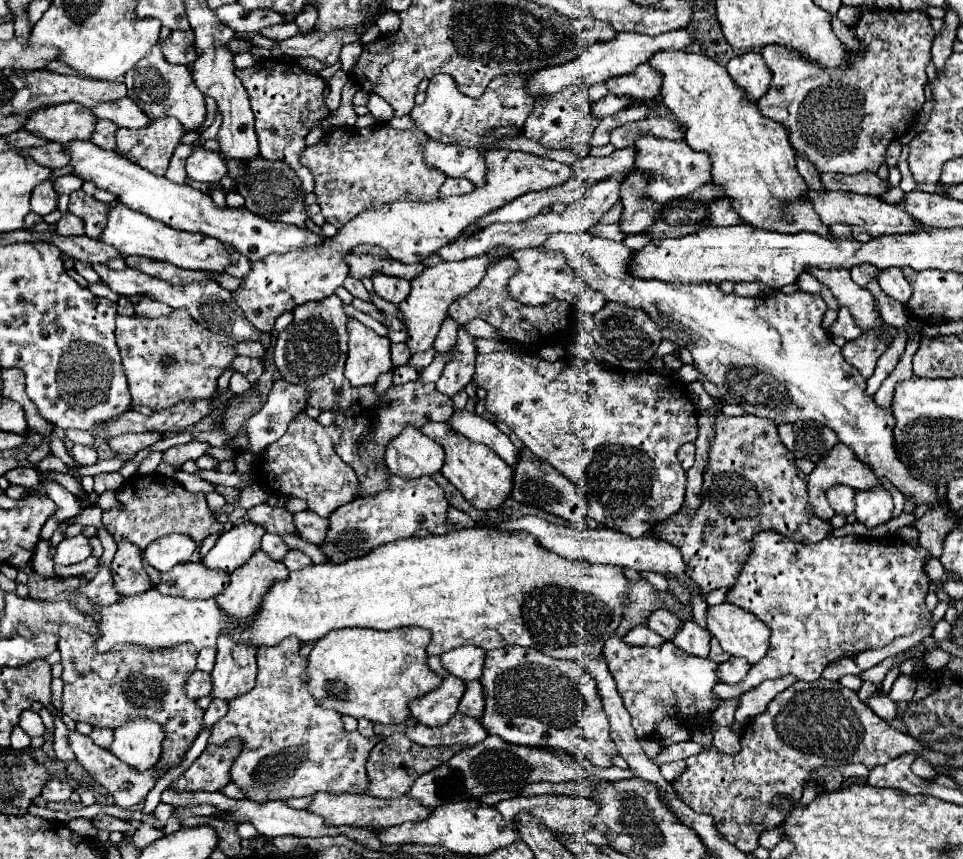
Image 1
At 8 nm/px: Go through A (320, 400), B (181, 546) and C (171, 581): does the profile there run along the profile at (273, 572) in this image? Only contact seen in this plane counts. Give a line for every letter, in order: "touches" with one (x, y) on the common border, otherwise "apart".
A: apart
B: apart
C: touches (225, 588)

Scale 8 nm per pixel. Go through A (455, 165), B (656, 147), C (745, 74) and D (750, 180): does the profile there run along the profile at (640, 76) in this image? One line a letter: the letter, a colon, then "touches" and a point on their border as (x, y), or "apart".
A: apart
B: apart
C: apart
D: touches (659, 73)

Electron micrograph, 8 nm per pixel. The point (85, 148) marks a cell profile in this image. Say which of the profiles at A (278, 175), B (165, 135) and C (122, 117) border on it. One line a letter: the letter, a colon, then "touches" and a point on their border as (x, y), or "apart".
A: touches (272, 220)
B: touches (149, 170)
C: apart

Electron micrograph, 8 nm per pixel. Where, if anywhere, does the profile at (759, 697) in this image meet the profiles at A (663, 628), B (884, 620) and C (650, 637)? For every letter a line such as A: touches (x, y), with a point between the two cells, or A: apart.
A: apart
B: touches (770, 679)
C: apart

